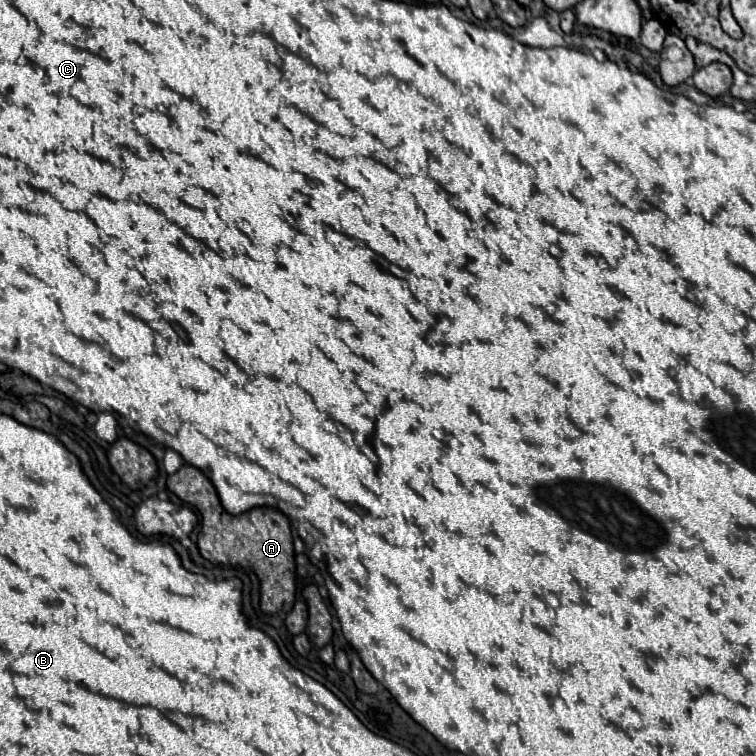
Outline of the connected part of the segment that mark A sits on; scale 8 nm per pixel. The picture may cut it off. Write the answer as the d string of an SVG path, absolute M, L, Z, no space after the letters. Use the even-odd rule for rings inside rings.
M192 465L180 467L174 475L168 477L168 489L178 495L182 501L192 505L196 511L202 515L202 531L198 537L198 549L202 557L206 557L212 563L224 563L224 565L242 565L250 567L258 577L260 577L260 593L262 593L262 611L266 613L278 613L278 611L292 611L294 607L294 597L296 597L296 561L294 561L294 537L292 537L292 527L290 519L276 507L254 507L242 515L230 515L218 495L210 479Z

